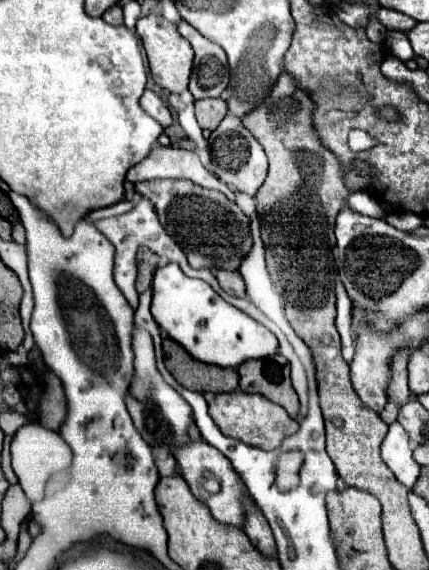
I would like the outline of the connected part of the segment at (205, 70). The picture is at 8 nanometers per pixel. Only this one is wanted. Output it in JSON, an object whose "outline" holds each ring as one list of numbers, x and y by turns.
{"outline":[[183,19,177,23,177,31,195,49,189,91,193,93,195,99,219,97,229,83,229,65,225,51,217,43,205,39,197,29,187,25]]}

